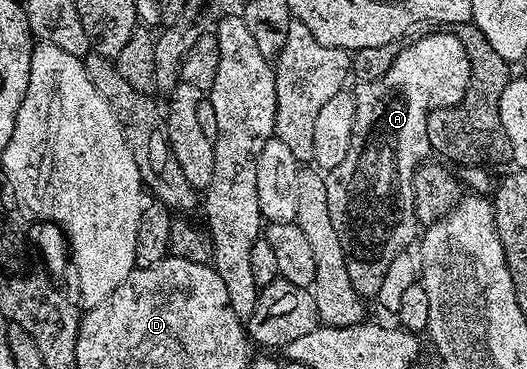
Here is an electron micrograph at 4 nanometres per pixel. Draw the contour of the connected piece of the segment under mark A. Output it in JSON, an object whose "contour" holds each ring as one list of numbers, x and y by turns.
{"contour":[[435,32,439,33,427,33,417,38,412,45,404,44,404,49,392,56,385,75,358,82,359,86,353,89,355,114,349,151,345,159,337,163,337,167,325,173,325,192,329,199,333,228,345,247,345,263,349,267,349,279,353,279,353,291,357,291,364,299,378,298,381,279,385,279,389,263,404,256,410,250,407,248,416,244,421,226,413,207,413,175,428,160,427,153,432,152,427,130,429,115,438,109,460,105,471,82,469,55,458,32]]}

